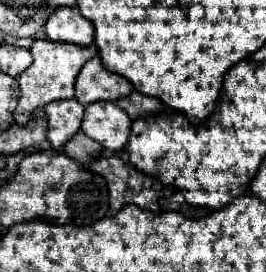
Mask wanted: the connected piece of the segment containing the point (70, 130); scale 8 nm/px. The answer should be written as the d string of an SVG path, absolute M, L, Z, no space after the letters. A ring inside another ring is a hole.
M64 99L48 103L44 111L48 117L48 141L60 151L64 143L80 129L84 107L76 99Z

